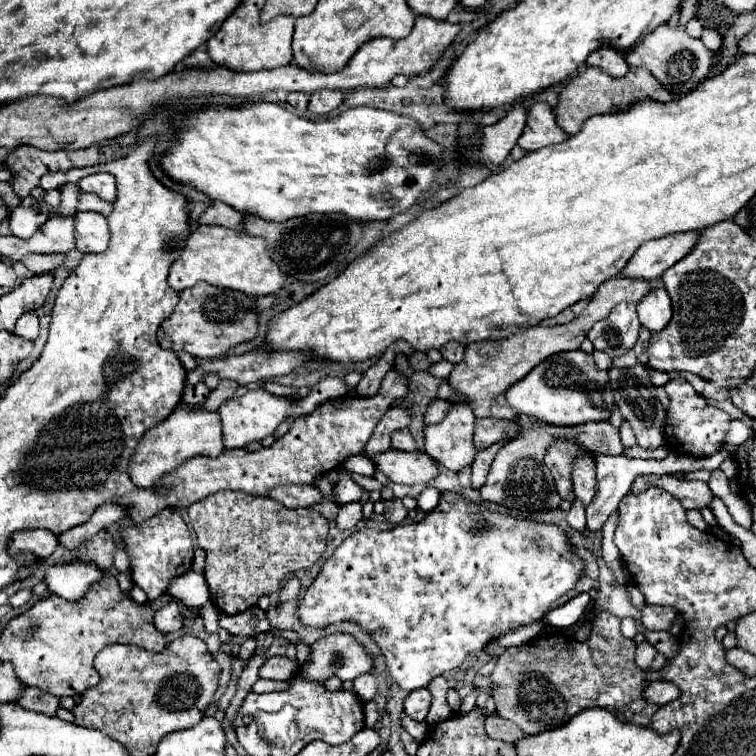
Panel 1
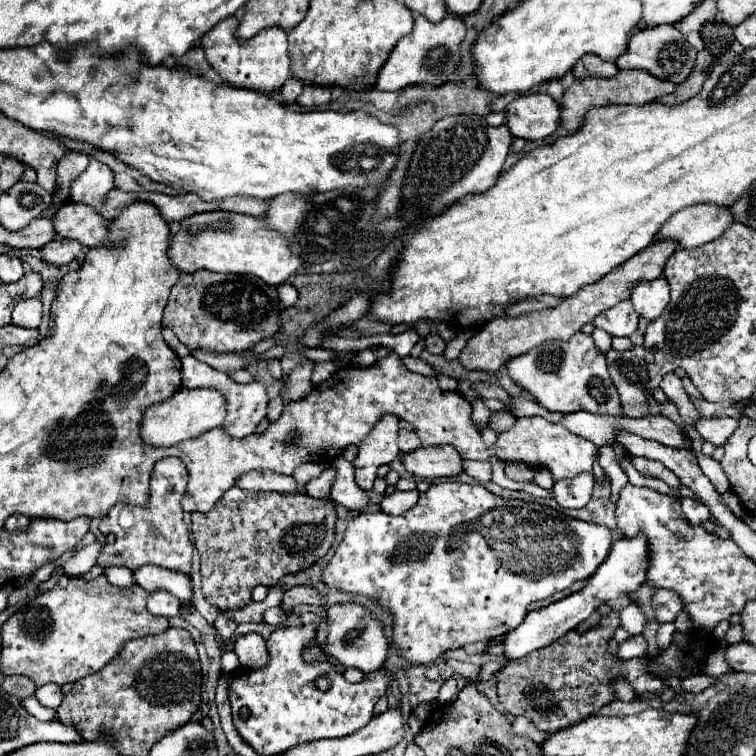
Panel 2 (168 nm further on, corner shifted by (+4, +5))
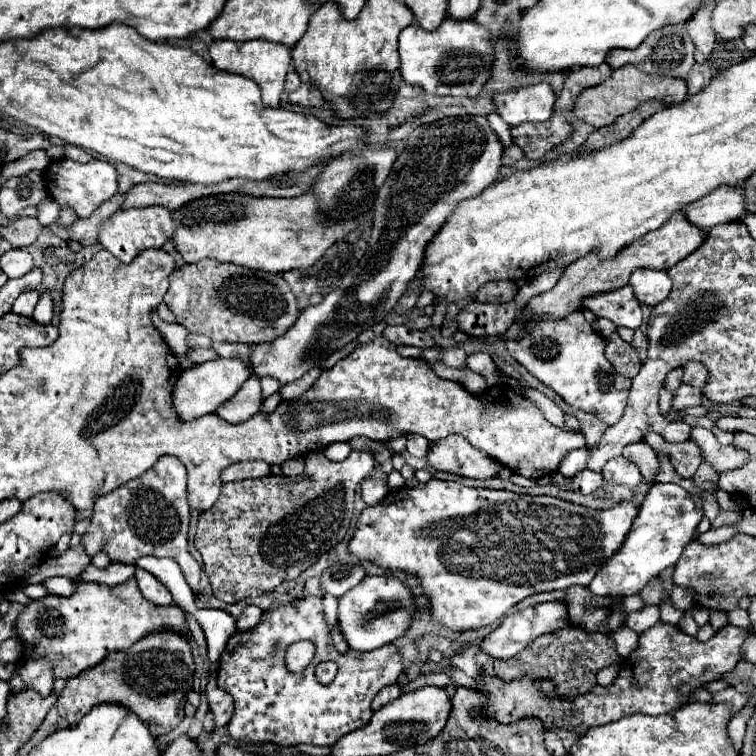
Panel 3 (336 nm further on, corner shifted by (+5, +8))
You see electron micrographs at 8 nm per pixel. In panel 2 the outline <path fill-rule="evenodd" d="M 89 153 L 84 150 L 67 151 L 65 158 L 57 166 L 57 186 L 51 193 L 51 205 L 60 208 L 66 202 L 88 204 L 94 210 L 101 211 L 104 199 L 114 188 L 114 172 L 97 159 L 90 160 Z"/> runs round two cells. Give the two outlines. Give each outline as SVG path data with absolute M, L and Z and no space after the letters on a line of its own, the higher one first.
M84 150L67 151L65 158L57 166L57 186L51 193L51 205L60 208L70 201L70 185L77 180L89 166L89 153Z
M92 159L85 172L70 185L70 201L88 204L101 211L104 199L114 188L114 172L97 159Z

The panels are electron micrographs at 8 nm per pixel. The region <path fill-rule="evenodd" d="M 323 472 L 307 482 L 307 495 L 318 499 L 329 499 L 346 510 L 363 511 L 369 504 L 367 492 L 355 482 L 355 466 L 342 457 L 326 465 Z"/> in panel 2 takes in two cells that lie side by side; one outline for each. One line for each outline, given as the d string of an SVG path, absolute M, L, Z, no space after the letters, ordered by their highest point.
M338 457L330 465L335 469L336 476L329 500L349 511L363 511L364 507L369 504L369 496L355 482L353 463Z
M327 464L326 466L320 476L305 485L307 495L318 499L329 499L336 472L332 465Z

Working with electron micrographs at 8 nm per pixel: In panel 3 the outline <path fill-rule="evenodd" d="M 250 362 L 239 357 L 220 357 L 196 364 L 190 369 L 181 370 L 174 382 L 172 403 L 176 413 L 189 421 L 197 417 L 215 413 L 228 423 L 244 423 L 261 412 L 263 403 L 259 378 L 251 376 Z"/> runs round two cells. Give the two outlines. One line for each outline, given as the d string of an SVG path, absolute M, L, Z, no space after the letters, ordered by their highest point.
M220 357L207 360L196 364L190 369L181 370L177 381L174 382L172 403L176 413L189 421L197 417L205 416L209 413L215 413L225 401L231 399L241 385L249 379L252 373L250 362L239 359L239 357Z
M249 377L231 399L216 409L215 414L228 423L237 424L261 412L264 399L259 383L258 377Z

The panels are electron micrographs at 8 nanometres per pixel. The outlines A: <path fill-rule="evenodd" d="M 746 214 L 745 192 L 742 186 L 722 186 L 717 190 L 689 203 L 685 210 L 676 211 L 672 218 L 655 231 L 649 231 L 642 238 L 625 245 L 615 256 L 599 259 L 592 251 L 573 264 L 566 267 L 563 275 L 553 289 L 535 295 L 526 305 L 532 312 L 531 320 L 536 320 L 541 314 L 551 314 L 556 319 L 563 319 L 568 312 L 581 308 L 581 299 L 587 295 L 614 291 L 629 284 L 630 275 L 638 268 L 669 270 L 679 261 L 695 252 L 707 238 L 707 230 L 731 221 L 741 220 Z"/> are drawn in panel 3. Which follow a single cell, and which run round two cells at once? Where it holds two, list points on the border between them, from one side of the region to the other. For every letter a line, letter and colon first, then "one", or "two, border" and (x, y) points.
A: two, border (684, 210), (683, 212), (691, 222), (706, 230)

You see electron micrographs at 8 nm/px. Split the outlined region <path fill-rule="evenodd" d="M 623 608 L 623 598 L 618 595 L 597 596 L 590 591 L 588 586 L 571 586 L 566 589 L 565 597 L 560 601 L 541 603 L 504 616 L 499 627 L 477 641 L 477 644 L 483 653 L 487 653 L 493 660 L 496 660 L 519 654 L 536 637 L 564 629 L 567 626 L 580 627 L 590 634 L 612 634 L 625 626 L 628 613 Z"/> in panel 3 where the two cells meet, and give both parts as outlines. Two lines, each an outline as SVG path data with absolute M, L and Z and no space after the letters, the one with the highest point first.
M571 586L560 602L567 606L570 626L580 627L586 633L612 634L625 626L628 613L623 609L623 598L594 595L588 586Z
M559 600L552 603L541 603L540 605L517 611L517 613L511 613L509 616L504 616L499 627L491 631L483 639L477 641L477 644L479 649L483 653L490 655L493 660L505 659L519 654L536 637L564 629L567 626L570 626L570 623L568 621L567 606L565 603Z

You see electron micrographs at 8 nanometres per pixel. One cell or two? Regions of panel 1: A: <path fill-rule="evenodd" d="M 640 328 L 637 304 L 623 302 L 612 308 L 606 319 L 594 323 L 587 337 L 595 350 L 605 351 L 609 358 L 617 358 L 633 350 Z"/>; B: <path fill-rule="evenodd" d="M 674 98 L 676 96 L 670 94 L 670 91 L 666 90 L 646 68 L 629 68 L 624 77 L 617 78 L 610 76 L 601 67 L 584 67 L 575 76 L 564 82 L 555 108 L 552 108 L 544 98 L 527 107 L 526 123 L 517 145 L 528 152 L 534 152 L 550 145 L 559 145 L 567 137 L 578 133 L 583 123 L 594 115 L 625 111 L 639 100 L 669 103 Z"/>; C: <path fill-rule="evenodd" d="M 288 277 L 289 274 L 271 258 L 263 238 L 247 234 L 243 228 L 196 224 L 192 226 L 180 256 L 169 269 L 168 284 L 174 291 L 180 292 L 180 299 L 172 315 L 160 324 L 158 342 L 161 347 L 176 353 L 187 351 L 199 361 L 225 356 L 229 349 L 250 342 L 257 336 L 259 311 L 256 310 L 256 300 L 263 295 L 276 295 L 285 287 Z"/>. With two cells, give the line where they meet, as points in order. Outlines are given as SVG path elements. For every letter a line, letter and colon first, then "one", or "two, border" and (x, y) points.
A: one
B: two, border (554, 108), (553, 111), (557, 124), (569, 135)
C: two, border (180, 292), (196, 282), (206, 281), (226, 289), (259, 296)

